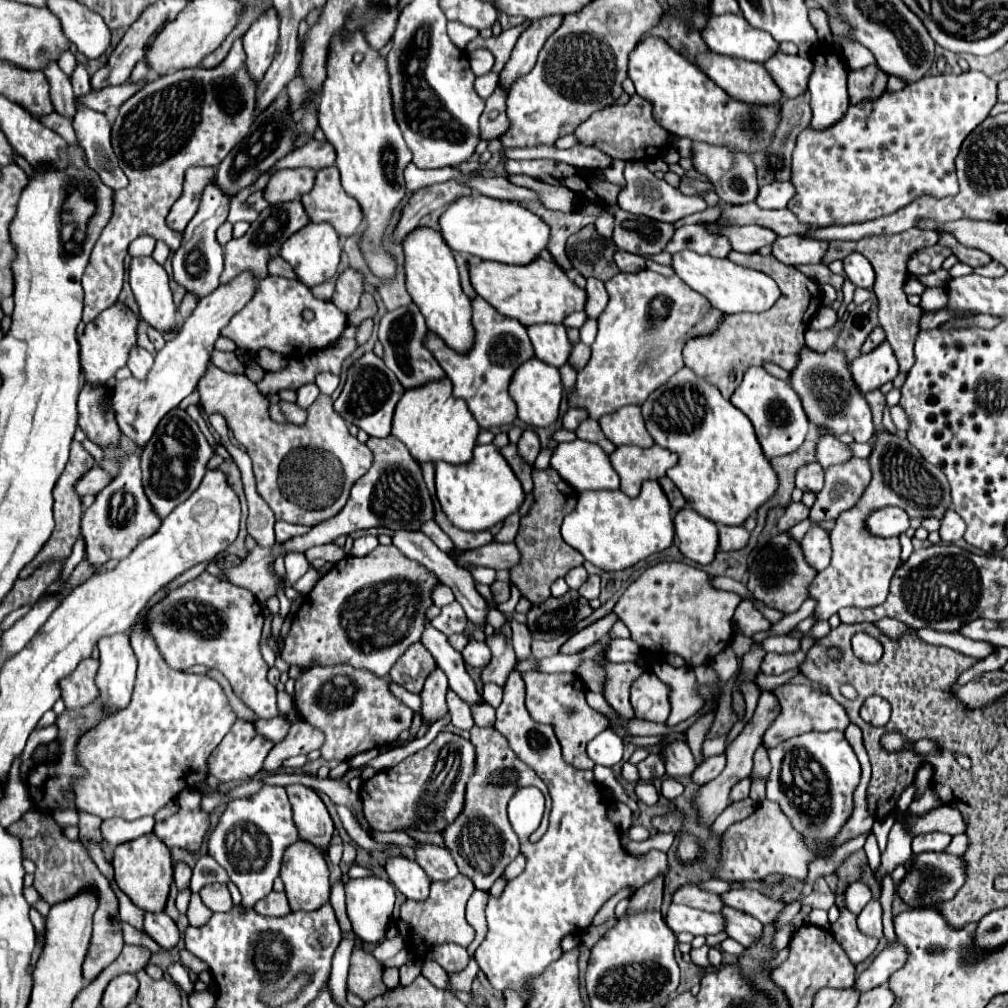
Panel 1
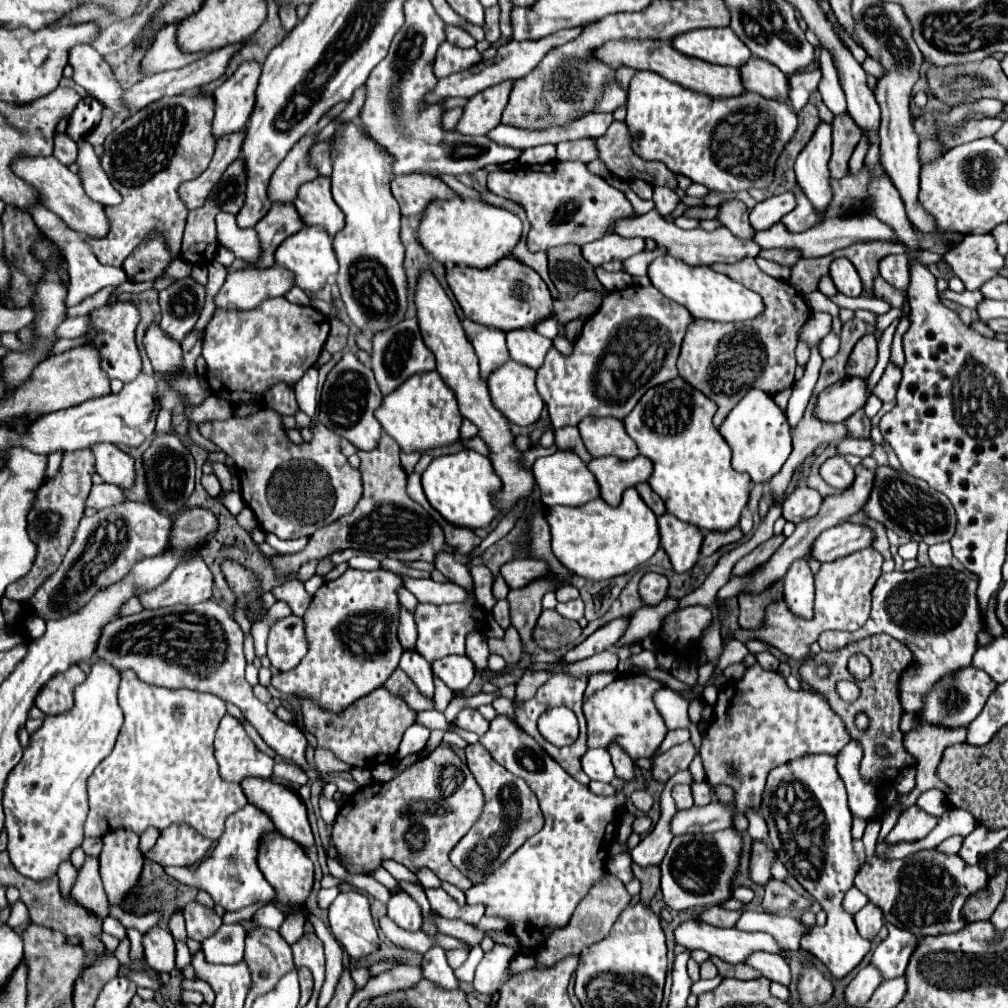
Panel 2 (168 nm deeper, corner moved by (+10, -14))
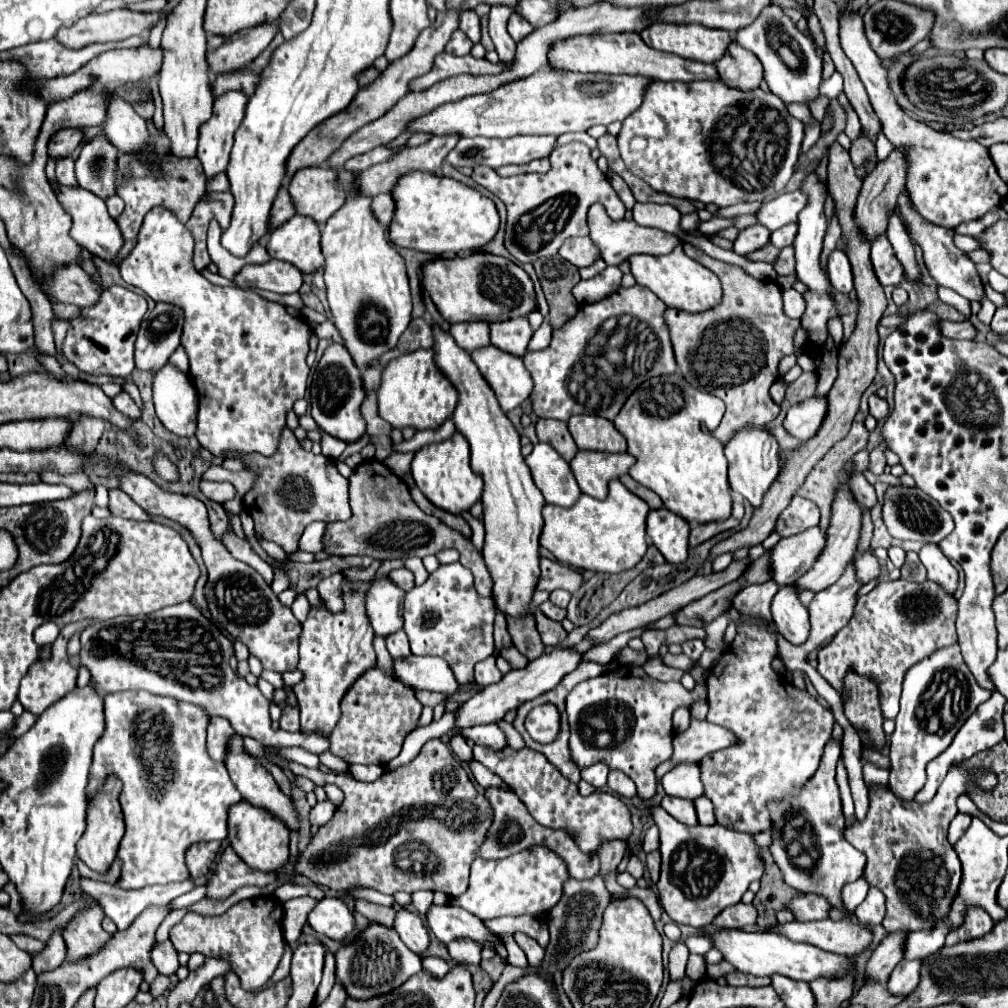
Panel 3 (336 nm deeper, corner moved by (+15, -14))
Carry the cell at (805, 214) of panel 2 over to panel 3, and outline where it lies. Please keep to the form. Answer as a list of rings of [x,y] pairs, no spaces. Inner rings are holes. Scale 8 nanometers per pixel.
[[[788,224],[788,226],[784,226],[784,228],[778,228],[778,230],[772,232],[770,242],[772,242],[776,248],[792,246],[792,244],[794,244],[794,236],[796,236],[796,230],[798,230],[798,224]]]

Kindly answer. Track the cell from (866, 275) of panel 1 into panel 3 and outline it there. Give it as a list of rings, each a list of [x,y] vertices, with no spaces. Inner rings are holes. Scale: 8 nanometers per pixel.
[[[834,250],[828,256],[828,278],[834,290],[848,294],[854,284],[852,284],[852,270],[850,270],[850,262],[844,250]]]

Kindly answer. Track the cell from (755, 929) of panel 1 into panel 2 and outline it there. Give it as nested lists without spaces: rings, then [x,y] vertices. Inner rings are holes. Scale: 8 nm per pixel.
[[[755,952],[753,956],[745,958],[745,964],[759,970],[769,980],[781,982],[785,986],[791,982],[791,972],[787,962],[781,956],[773,956],[771,952]]]

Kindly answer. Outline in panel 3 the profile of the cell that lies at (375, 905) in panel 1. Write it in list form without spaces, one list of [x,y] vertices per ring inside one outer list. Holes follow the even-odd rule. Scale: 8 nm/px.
[[[322,898],[308,914],[308,924],[314,932],[344,942],[354,930],[354,916],[340,898]]]

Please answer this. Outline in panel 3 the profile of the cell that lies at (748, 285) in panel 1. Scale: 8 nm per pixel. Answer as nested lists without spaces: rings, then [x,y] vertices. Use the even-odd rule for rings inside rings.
[[[682,246],[666,256],[630,256],[630,272],[638,284],[650,288],[666,306],[684,312],[704,312],[714,308],[722,298],[722,284],[714,272],[688,258]]]

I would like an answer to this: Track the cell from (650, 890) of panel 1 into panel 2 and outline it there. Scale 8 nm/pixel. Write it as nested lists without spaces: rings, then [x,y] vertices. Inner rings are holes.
[[[647,866],[647,868],[635,868],[635,876],[641,882],[641,896],[639,902],[649,906],[655,890],[659,888],[659,868],[657,866]]]

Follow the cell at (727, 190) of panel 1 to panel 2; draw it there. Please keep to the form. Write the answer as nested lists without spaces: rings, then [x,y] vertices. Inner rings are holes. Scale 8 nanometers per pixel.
[[[737,198],[721,202],[719,214],[717,214],[715,220],[743,240],[749,240],[753,236],[753,228],[749,224],[749,208]]]

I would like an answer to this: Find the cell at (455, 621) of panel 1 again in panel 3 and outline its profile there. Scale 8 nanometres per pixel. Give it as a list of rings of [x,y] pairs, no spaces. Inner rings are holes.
[[[460,562],[438,566],[438,570],[434,570],[422,586],[406,594],[402,608],[404,630],[410,638],[412,654],[444,658],[460,688],[474,684],[476,662],[494,652],[494,616],[494,602],[490,598],[482,598],[474,590],[472,572]]]

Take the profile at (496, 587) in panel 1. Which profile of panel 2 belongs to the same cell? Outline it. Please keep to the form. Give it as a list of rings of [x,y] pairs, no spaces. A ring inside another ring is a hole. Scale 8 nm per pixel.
[[[499,600],[491,612],[493,612],[493,616],[495,616],[495,620],[499,622],[501,628],[507,628],[511,624],[509,622],[509,604],[507,604],[507,600]]]

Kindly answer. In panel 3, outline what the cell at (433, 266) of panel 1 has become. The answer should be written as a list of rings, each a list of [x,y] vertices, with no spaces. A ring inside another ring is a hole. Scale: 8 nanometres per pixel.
[[[434,326],[436,364],[458,390],[458,404],[452,414],[456,430],[464,434],[470,444],[472,470],[484,478],[484,560],[492,576],[492,600],[504,616],[520,618],[530,614],[532,594],[540,576],[540,532],[544,498],[532,482],[530,470],[520,454],[520,436],[506,414],[500,410],[498,400],[476,368],[474,360],[462,350],[448,332]]]

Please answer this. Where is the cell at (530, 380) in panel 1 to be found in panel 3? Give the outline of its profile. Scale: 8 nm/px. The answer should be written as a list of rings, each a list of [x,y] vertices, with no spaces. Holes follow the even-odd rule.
[[[492,344],[472,352],[470,356],[494,390],[504,412],[510,412],[528,400],[532,392],[532,378],[520,356],[500,352]]]

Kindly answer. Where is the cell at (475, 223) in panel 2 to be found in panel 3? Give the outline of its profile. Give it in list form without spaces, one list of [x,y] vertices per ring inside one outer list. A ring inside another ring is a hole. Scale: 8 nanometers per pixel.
[[[410,172],[396,182],[392,198],[396,200],[396,212],[388,232],[396,246],[430,254],[472,254],[488,244],[498,232],[500,218],[494,202],[454,178]]]

